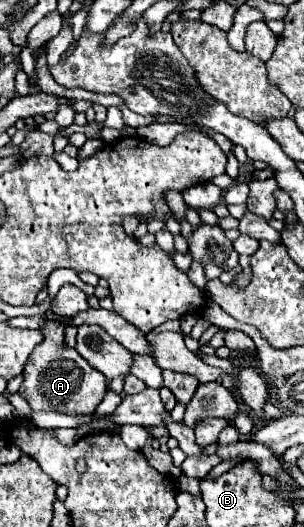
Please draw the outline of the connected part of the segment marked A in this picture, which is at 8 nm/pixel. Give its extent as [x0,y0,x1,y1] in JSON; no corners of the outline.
[20,322,108,414]

